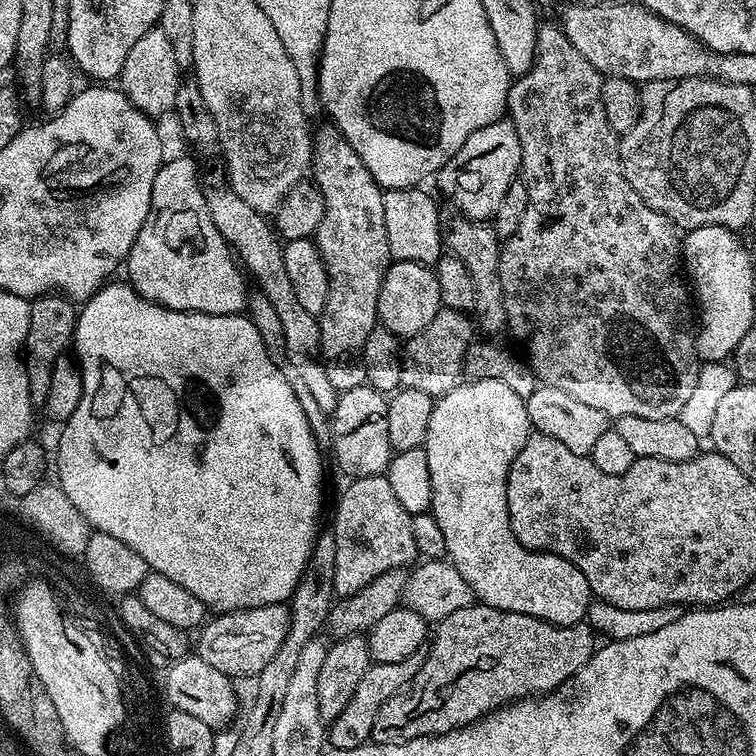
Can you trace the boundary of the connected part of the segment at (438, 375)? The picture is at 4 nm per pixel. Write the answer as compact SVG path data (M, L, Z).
M441 307L440 312L434 314L434 322L430 322L426 330L407 337L400 362L401 385L410 390L420 390L422 394L433 398L445 396L461 383L464 355L474 342L472 332L474 333L473 321L465 313Z

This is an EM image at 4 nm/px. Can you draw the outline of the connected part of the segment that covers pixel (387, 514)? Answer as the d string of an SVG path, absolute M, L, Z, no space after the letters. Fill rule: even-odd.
M387 475L358 478L349 485L336 504L336 517L330 524L336 543L335 595L340 598L360 592L362 586L374 582L374 578L378 578L378 574L386 574L386 570L407 569L418 556L410 526L413 513L408 512L402 502L398 502Z

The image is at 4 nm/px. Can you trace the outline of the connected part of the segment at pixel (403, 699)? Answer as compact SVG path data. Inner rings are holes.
M479 602L454 610L435 625L418 674L378 710L371 743L441 736L515 700L553 692L590 662L597 647L597 633L584 622L563 628L530 614L514 614Z

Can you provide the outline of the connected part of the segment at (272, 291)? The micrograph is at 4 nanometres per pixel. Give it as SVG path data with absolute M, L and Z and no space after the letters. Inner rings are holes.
M205 171L200 177L200 188L204 191L206 210L210 210L210 218L218 234L222 234L228 247L246 269L247 275L251 279L252 276L256 279L255 287L264 292L266 298L274 304L286 338L285 350L288 361L298 370L298 375L306 381L306 387L310 389L310 394L318 402L318 406L324 412L332 413L336 408L338 394L330 378L326 378L324 365L317 359L320 354L320 322L317 317L302 310L302 302L298 302L298 294L294 294L290 274L286 274L284 244L275 227L265 213L254 210L254 206L246 206L246 202L242 202L242 198L234 194L232 183L223 171L208 173Z

